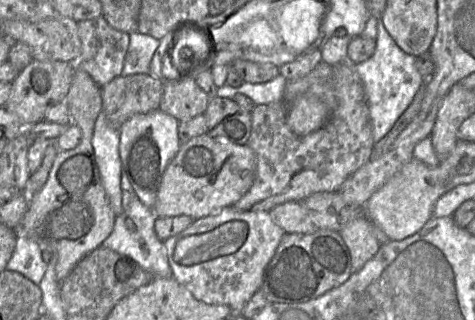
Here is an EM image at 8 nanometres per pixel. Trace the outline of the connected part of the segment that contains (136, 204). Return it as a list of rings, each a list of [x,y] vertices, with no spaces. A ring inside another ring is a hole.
[[[138,196],[129,203],[126,210],[115,218],[115,224],[111,234],[103,241],[101,246],[130,257],[136,261],[144,270],[150,272],[154,278],[169,278],[172,270],[168,262],[166,247],[154,229],[157,216],[153,210],[144,205]],[[129,216],[135,223],[135,228],[129,230],[125,226],[125,218]]]

